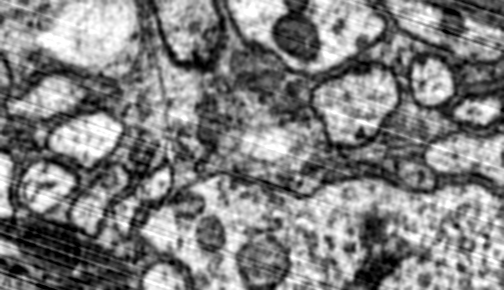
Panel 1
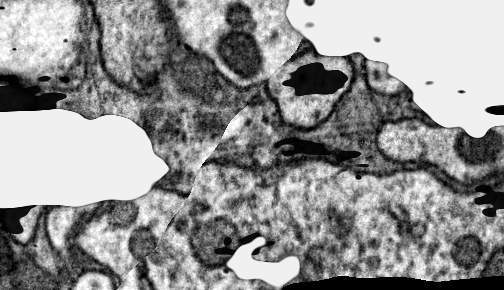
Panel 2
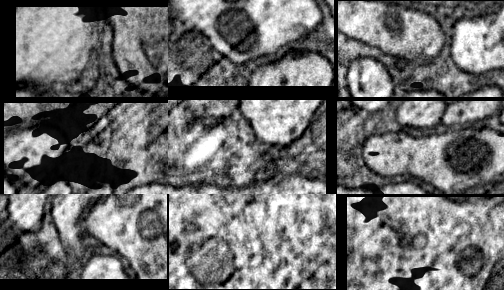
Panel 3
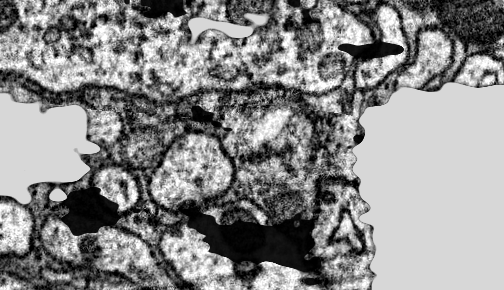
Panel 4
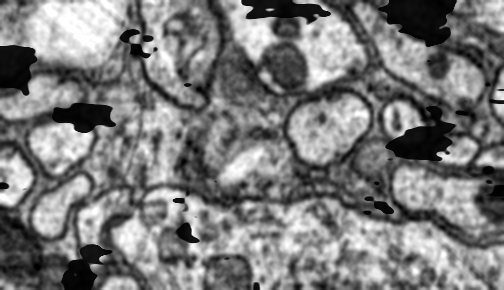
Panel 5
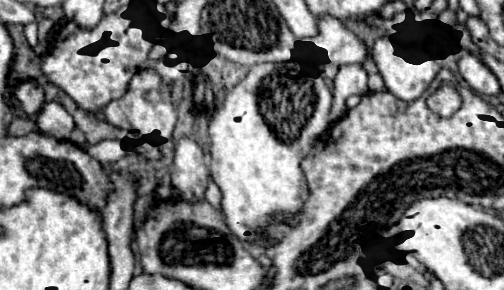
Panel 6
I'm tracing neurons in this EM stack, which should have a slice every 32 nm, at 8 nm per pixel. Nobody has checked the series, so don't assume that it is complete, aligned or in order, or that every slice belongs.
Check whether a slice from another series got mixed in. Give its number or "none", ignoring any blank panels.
6

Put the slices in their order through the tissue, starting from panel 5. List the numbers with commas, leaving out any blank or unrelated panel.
5, 4, 3, 2, 1

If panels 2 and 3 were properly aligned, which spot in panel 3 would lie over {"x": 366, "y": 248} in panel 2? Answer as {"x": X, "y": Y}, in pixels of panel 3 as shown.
{"x": 369, "y": 263}

